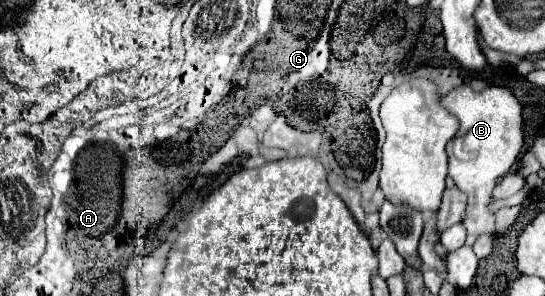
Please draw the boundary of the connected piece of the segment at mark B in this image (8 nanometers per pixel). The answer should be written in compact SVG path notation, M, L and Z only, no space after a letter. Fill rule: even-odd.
M469 86L453 88L441 98L441 106L449 110L459 120L457 134L447 144L447 154L451 160L451 178L457 188L467 194L467 212L463 224L467 228L467 246L473 246L477 236L493 232L495 216L487 210L491 202L491 192L501 176L505 176L523 146L523 118L521 104L505 86L487 86L481 92Z

